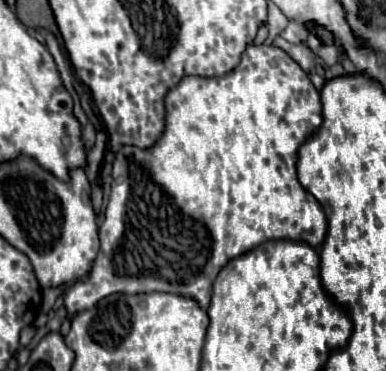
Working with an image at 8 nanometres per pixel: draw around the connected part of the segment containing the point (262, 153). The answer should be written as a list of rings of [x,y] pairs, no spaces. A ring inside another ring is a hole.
[[[247,45],[247,49],[241,55],[239,65],[229,71],[223,77],[183,77],[167,95],[165,95],[165,131],[163,135],[155,141],[153,147],[149,149],[139,149],[131,145],[123,145],[113,161],[113,183],[111,183],[111,195],[109,203],[105,209],[105,221],[99,227],[99,239],[101,239],[101,249],[99,255],[93,263],[93,269],[89,277],[83,283],[73,283],[67,293],[65,293],[65,309],[67,309],[67,319],[60,327],[60,333],[66,336],[70,330],[71,319],[75,313],[91,309],[99,299],[111,295],[111,293],[151,293],[151,291],[165,291],[165,293],[179,293],[193,297],[203,309],[209,307],[209,291],[211,285],[217,277],[217,273],[223,269],[223,265],[257,247],[263,241],[269,239],[293,239],[293,241],[303,241],[313,247],[319,247],[325,239],[327,233],[327,217],[319,205],[319,201],[301,187],[297,181],[297,171],[295,171],[295,161],[297,161],[297,149],[299,145],[321,125],[321,101],[319,93],[309,81],[307,73],[295,63],[283,49],[275,45]],[[155,187],[161,189],[169,197],[155,197]]]

